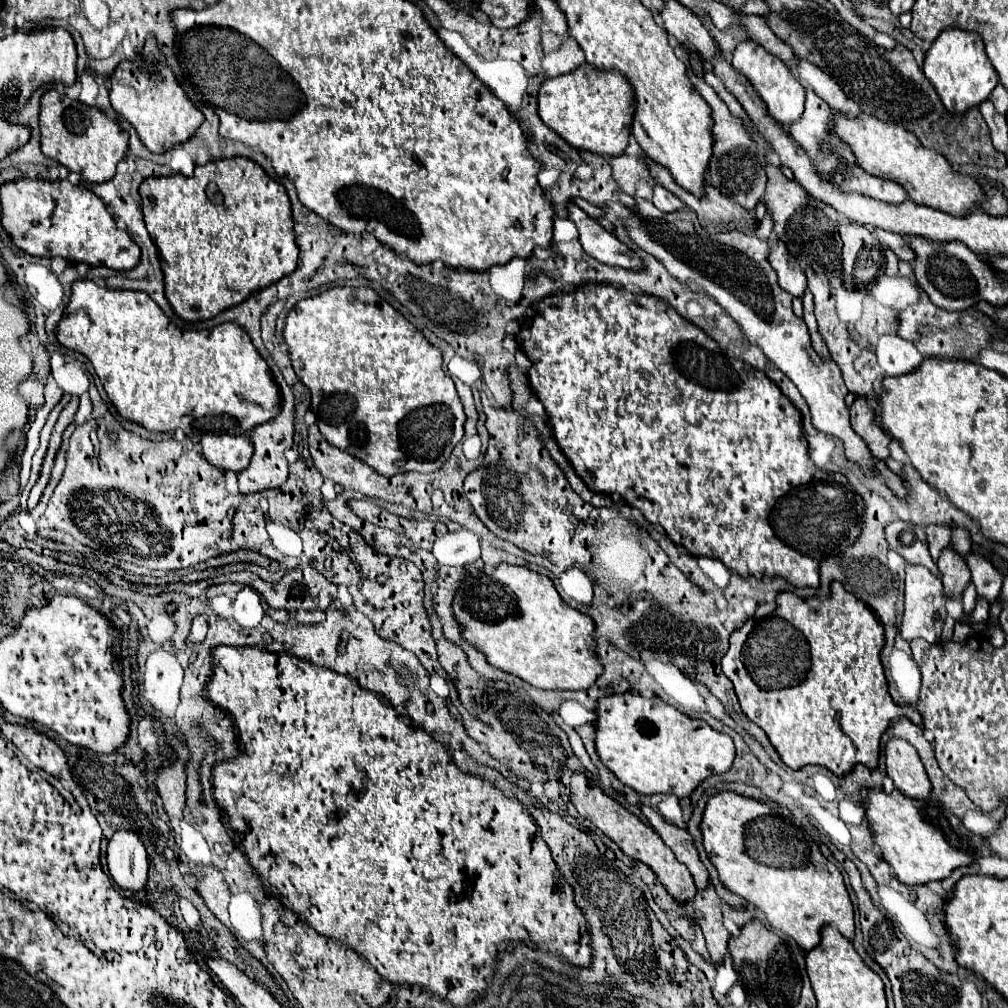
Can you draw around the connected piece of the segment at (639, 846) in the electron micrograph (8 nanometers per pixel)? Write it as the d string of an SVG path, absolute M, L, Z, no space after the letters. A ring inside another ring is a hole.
M576 771L572 775L572 781L570 781L570 789L572 789L572 803L576 805L578 813L588 819L590 823L594 823L600 831L604 831L628 857L636 859L636 861L642 861L646 863L660 879L660 883L670 891L670 895L684 903L688 899L692 899L696 895L696 885L694 885L694 879L690 875L690 871L686 869L686 865L682 865L674 853L664 845L664 841L660 839L660 835L646 823L642 823L634 813L630 813L626 807L622 807L618 801L614 801L612 797L608 797L598 783L594 783L586 773L582 771Z

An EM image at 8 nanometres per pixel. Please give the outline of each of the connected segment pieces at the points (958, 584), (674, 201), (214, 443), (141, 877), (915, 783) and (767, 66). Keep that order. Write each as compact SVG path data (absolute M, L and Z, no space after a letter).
M946 547L936 563L938 563L938 569L942 573L946 597L960 599L962 591L966 589L966 585L970 581L970 569L966 565L966 559L962 555L958 555L952 547Z
M656 185L654 187L654 197L652 197L652 203L664 211L664 213L670 213L670 211L678 211L678 209L684 209L686 205L682 201L678 201L678 197L674 197L668 189L664 189L662 185Z
M210 433L202 435L200 443L206 461L222 471L242 471L254 451L248 437L218 437Z
M126 829L114 831L106 853L110 875L120 887L130 891L140 891L146 887L148 853L136 833Z
M890 739L886 745L886 771L896 789L906 797L926 799L932 791L926 769L916 749L902 739Z
M744 41L736 47L734 51L734 59L732 59L732 65L738 73L742 73L750 83L752 87L758 91L758 95L766 101L768 105L768 113L782 125L786 123L794 123L800 119L802 111L804 111L804 97L806 97L806 91L802 87L802 83L798 81L798 77L784 65L782 59L778 59L776 55L768 53L762 45L754 43L754 41Z

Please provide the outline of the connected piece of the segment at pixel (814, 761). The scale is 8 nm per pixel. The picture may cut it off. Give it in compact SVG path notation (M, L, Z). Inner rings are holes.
M838 581L832 583L830 599L802 599L794 593L780 593L776 601L762 603L756 615L730 635L730 649L722 657L722 671L732 681L744 715L760 725L790 769L820 765L844 777L856 765L874 769L880 757L880 737L894 717L908 717L922 727L916 709L896 705L888 695L888 681L882 669L880 651L884 627L874 611Z

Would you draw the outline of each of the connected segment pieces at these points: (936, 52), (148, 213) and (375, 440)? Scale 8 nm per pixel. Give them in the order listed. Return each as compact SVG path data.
M962 29L942 31L926 51L922 69L950 113L964 113L970 107L980 105L998 85L998 75L990 65L990 59L986 57L982 37L978 33L964 33Z
M230 157L196 165L192 177L180 173L150 177L140 185L146 229L158 245L166 281L166 297L184 321L202 321L242 303L252 291L260 291L290 275L298 263L292 205L284 185L270 179L252 159Z
M332 287L332 289L328 289L328 291L324 291L324 293L316 295L316 297L308 297L308 299L298 301L294 305L294 309L286 317L284 341L288 345L292 367L294 367L296 375L300 377L300 381L312 393L310 409L316 415L316 419L318 419L316 423L318 423L322 435L326 437L326 441L330 445L338 447L338 449L348 451L356 459L368 463L380 475L390 477L394 473L404 473L404 471L418 471L418 473L438 471L442 467L444 459L450 457L450 453L456 447L456 443L462 441L466 413L464 413L464 405L462 405L462 401L460 401L460 397L456 393L454 381L442 371L442 353L440 353L440 349L430 345L428 339L408 319L404 319L402 313L398 313L388 301L384 301L374 289L370 289L370 287Z

